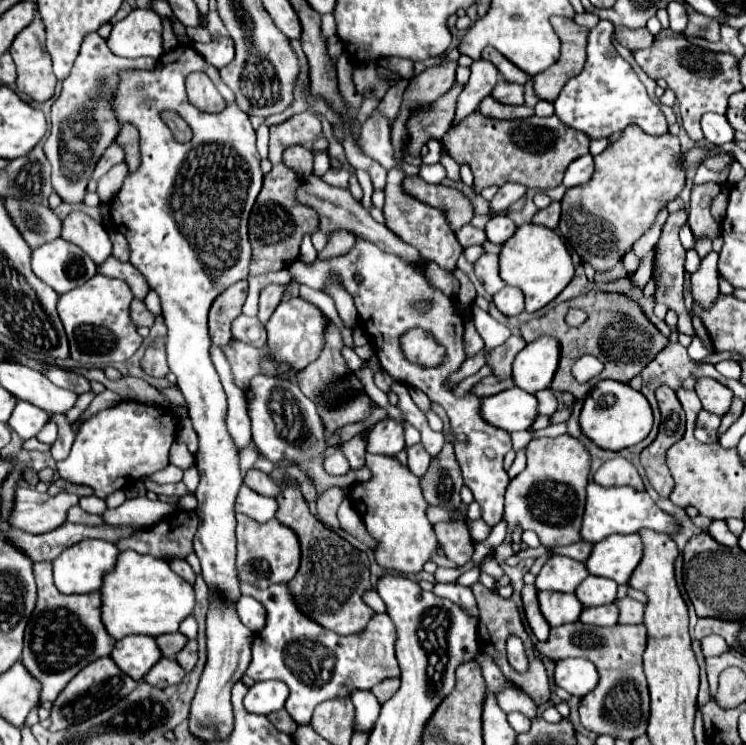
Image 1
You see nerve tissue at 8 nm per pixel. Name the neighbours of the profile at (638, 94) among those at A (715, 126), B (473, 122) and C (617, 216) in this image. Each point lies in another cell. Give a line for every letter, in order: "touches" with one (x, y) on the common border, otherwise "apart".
A: apart
B: touches (571, 127)
C: touches (643, 130)

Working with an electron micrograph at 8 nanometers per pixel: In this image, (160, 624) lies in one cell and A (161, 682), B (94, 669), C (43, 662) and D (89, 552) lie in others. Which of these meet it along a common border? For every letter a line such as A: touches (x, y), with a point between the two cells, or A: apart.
A: apart
B: apart
C: touches (101, 618)
D: touches (110, 572)

